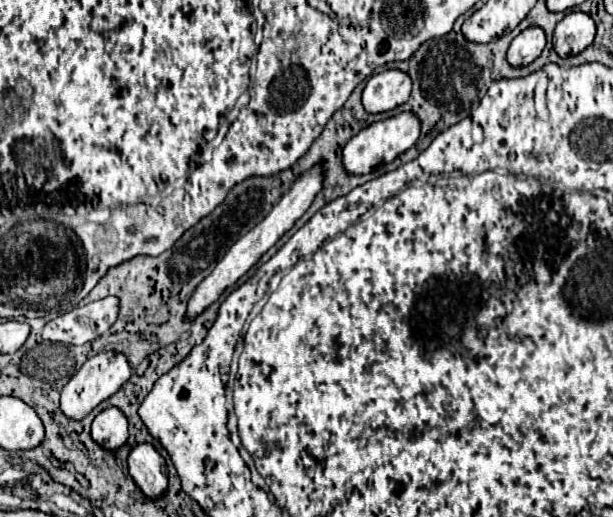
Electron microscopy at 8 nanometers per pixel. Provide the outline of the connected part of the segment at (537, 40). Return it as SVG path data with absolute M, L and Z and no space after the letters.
M531 26L513 38L507 50L507 60L513 68L521 68L531 64L543 52L543 48L545 48L543 30L537 26Z

